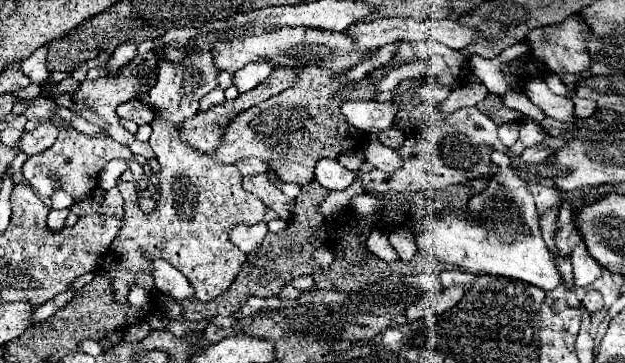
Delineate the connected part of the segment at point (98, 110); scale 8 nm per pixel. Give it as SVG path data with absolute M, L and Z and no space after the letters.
M123 66L123 68L119 70L119 76L101 76L101 78L97 78L97 80L85 80L85 82L81 84L81 88L77 90L77 94L73 94L73 108L71 108L71 110L77 112L79 116L83 116L85 120L89 120L89 122L93 122L93 124L97 124L97 126L101 126L101 128L105 128L105 130L109 130L109 136L111 136L113 140L117 140L117 142L129 146L133 154L141 154L141 156L145 156L145 158L155 158L151 146L149 146L149 144L143 144L143 142L137 142L137 140L119 124L119 116L113 112L119 104L129 102L129 100L135 100L141 92L145 92L147 88L151 88L151 86L153 86L153 84L151 84L151 78L155 78L155 76L157 76L157 68L155 68L155 72L143 72L143 66L139 66L139 68L125 68L125 66Z

